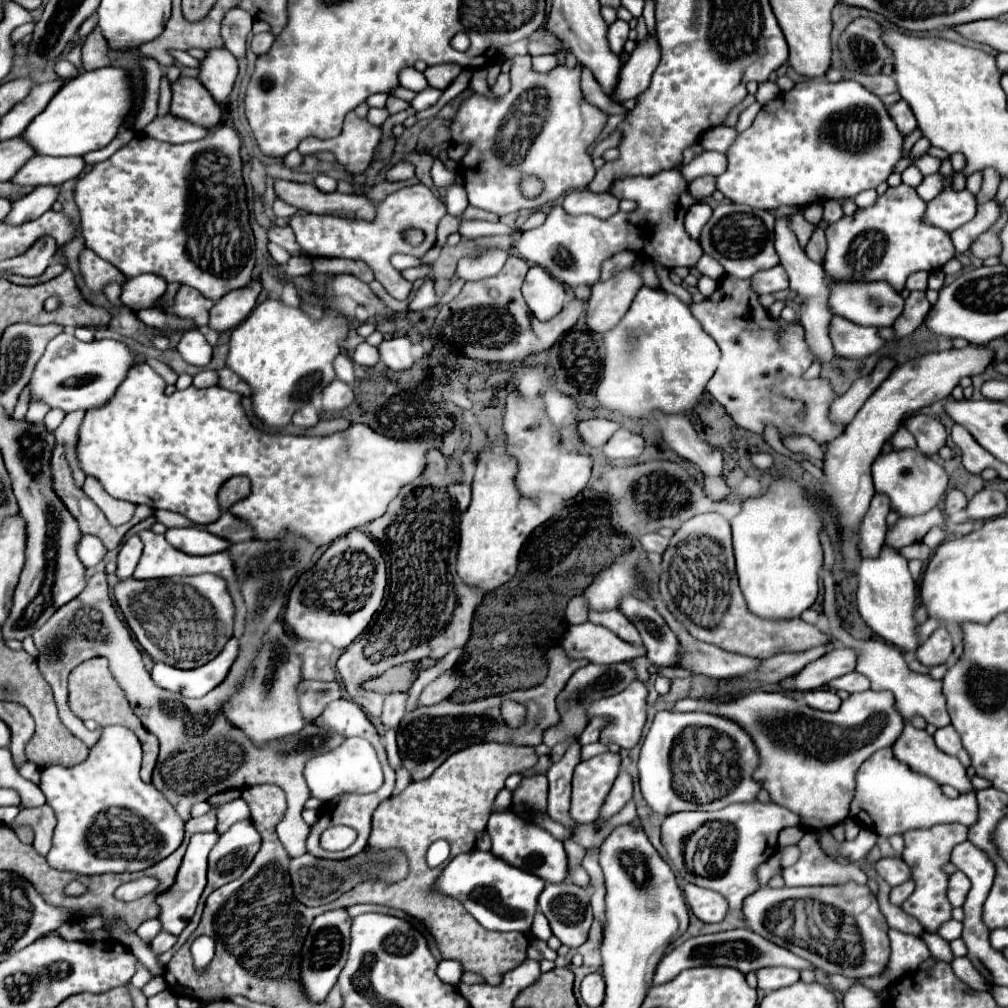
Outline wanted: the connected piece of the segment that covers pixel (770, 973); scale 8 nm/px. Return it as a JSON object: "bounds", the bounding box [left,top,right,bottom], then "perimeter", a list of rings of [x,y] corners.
{"bounds":[757,967,799,991],"perimeter":[[[763,967],[757,971],[759,987],[763,991],[775,991],[781,987],[789,987],[799,981],[799,971],[789,967]]]}

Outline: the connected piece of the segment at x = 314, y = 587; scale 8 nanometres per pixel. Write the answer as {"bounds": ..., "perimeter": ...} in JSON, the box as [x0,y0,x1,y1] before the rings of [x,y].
{"bounds":[285,529,387,649],"perimeter":[[[353,529],[351,533],[335,539],[329,545],[329,549],[319,557],[319,561],[297,579],[295,587],[289,593],[285,623],[295,637],[301,637],[305,641],[331,643],[337,649],[345,649],[361,633],[361,629],[369,625],[371,617],[381,607],[385,587],[387,587],[387,565],[377,543],[371,541],[363,531]]]}

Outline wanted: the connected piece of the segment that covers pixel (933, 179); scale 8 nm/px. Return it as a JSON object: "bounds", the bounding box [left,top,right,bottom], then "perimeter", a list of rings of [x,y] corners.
{"bounds":[917,175,945,201],"perimeter":[[[927,175],[927,177],[921,181],[921,185],[917,187],[917,193],[919,193],[919,197],[921,197],[923,201],[931,201],[933,197],[937,197],[937,195],[941,193],[943,185],[945,185],[943,175]]]}

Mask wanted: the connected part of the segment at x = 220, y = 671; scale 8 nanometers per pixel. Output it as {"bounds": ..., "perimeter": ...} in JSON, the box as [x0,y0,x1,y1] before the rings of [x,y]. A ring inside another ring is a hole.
{"bounds":[151,637,239,697],"perimeter":[[[233,637],[231,641],[227,641],[223,653],[219,653],[215,661],[209,661],[199,669],[183,671],[171,665],[155,663],[151,669],[151,675],[153,675],[153,681],[163,689],[179,691],[183,693],[183,697],[205,697],[209,691],[213,691],[217,685],[223,683],[237,655],[239,655],[239,639]]]}

